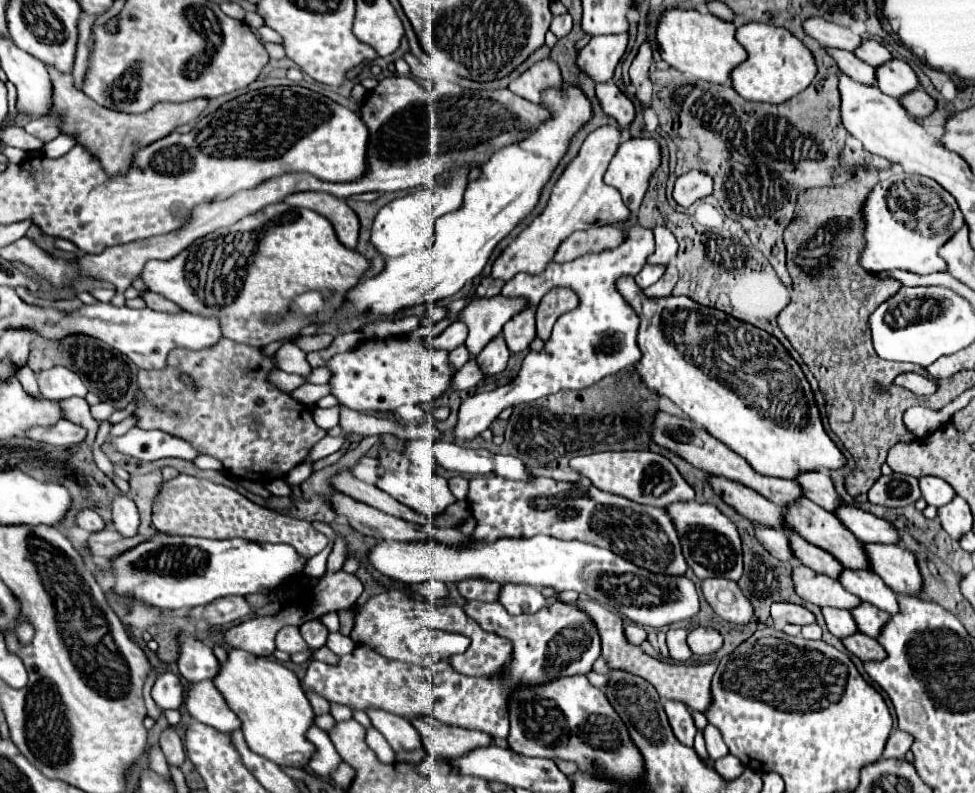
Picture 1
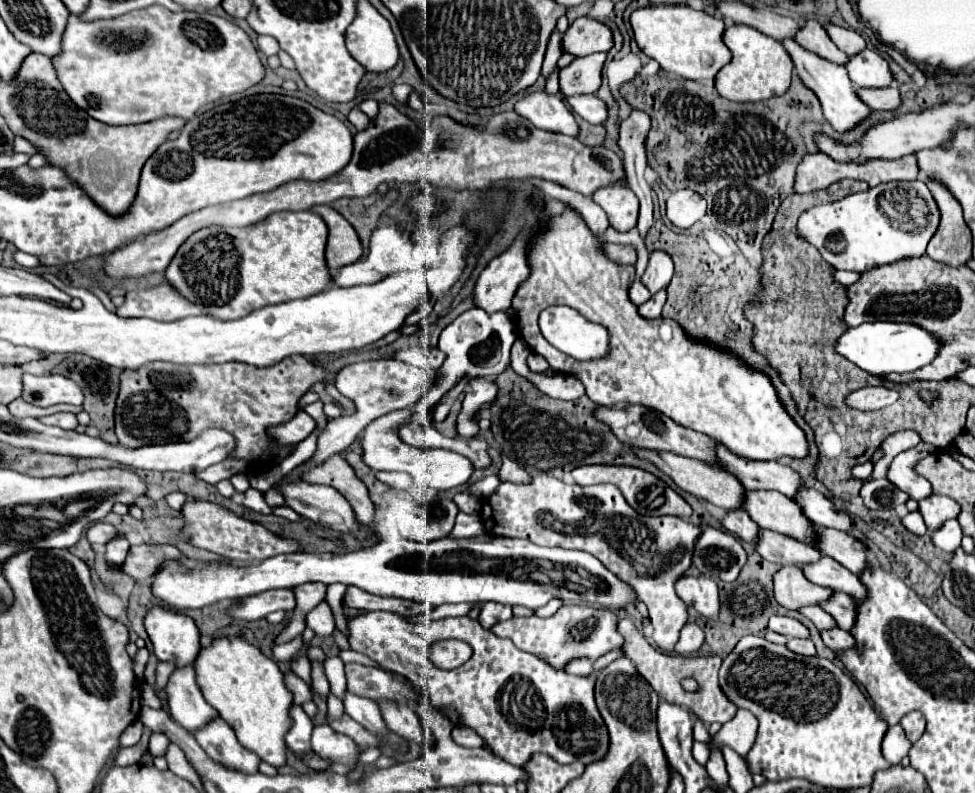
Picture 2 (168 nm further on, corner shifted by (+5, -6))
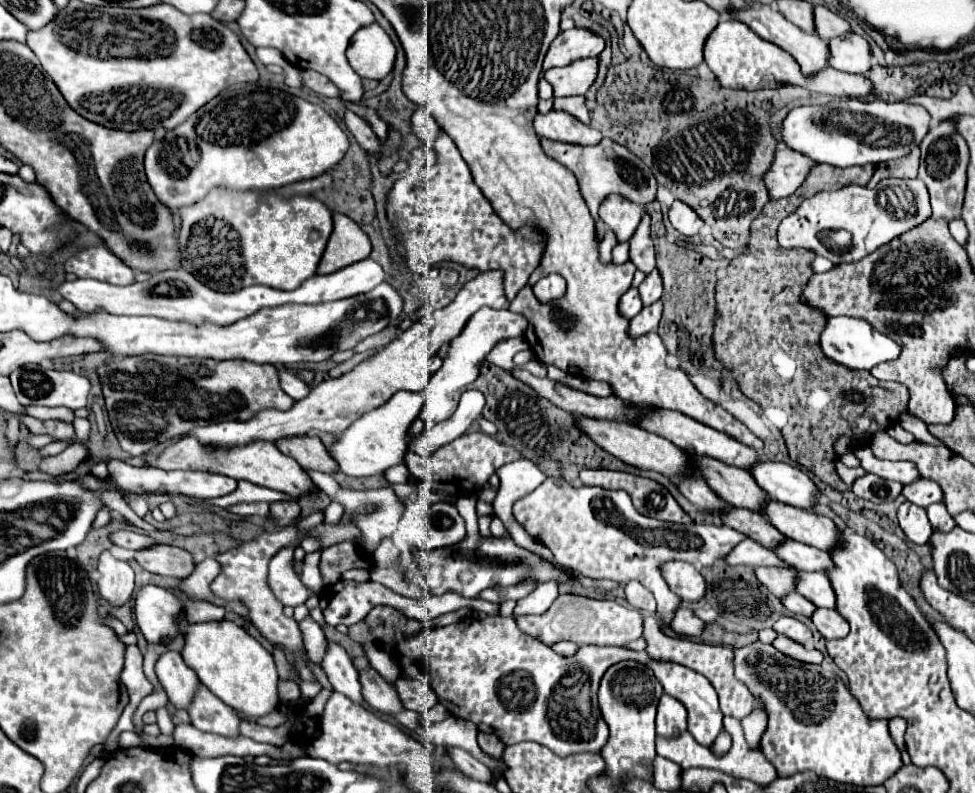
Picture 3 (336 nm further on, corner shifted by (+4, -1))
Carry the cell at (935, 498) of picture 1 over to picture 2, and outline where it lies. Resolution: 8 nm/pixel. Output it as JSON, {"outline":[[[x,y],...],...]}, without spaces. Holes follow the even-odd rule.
{"outline":[[[920,443],[914,449],[908,449],[900,455],[896,455],[896,459],[892,461],[890,469],[888,469],[888,479],[902,491],[906,491],[914,501],[926,499],[932,495],[932,485],[928,479],[922,479],[916,471],[914,471],[914,463],[922,457],[928,455],[930,451],[936,451],[936,447],[930,447],[926,443]]]}

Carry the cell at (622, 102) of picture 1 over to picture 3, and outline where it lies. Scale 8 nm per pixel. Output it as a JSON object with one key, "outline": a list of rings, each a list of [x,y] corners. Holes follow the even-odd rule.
{"outline":[[[583,96],[555,98],[553,100],[553,110],[563,110],[563,112],[575,116],[577,120],[581,120],[583,124],[589,124],[589,110],[585,106],[585,98]]]}

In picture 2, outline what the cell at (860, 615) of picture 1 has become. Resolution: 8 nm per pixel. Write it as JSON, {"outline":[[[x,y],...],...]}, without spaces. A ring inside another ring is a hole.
{"outline":[[[834,593],[834,599],[830,599],[830,603],[822,603],[820,607],[824,607],[830,615],[834,615],[840,629],[852,631],[856,623],[856,615],[858,615],[858,605],[854,603],[850,595]]]}

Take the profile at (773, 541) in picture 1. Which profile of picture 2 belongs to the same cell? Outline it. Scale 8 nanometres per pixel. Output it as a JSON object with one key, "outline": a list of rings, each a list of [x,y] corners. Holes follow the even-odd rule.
{"outline":[[[736,509],[736,511],[730,511],[724,519],[722,519],[722,525],[734,533],[736,537],[740,537],[742,541],[750,543],[750,545],[756,545],[758,539],[760,539],[760,533],[762,529],[758,527],[758,523],[754,523],[750,519],[750,515],[742,509]]]}

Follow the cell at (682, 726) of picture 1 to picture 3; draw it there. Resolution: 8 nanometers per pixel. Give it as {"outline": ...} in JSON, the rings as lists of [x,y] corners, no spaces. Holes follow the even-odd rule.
{"outline":[[[663,694],[657,706],[657,734],[671,738],[687,730],[687,710],[685,706],[669,694]]]}

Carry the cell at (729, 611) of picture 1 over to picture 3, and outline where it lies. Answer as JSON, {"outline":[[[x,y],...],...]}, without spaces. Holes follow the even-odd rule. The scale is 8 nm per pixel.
{"outline":[[[671,560],[661,566],[661,574],[669,588],[687,602],[699,602],[705,596],[705,580],[689,562]]]}

